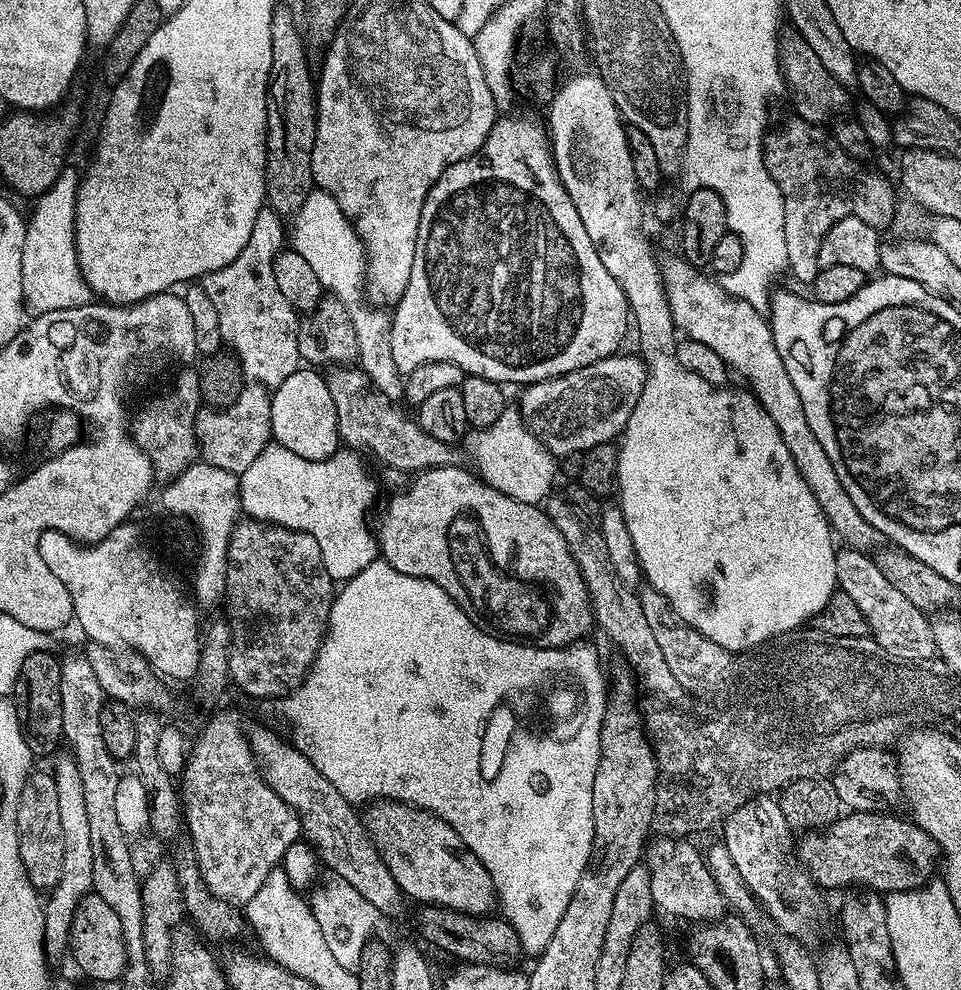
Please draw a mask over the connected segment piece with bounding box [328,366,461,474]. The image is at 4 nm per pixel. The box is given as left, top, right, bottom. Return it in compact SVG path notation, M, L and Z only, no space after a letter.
M336 366L329 372L332 373L328 376L328 396L332 399L333 410L336 411L336 428L340 431L341 438L348 443L345 445L349 449L361 454L369 452L374 459L384 463L385 469L396 468L405 474L419 474L426 468L445 468L451 464L461 463L459 447L438 442L438 438L430 438L430 434L423 432L415 419L408 420L385 392L379 392L363 367Z

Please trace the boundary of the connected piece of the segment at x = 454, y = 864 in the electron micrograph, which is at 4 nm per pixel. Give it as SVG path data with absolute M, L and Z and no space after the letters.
M378 800L367 805L368 813L363 813L362 819L382 862L386 862L386 870L394 874L394 882L403 890L405 897L418 900L419 905L448 907L462 914L477 917L487 917L497 907L496 887L482 862L454 834L454 830L442 818L424 808L415 808L402 800Z

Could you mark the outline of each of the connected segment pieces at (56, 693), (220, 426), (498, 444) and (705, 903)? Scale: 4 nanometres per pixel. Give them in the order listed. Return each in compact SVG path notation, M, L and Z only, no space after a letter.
M41 650L30 654L20 663L14 685L14 703L26 744L30 746L33 757L51 757L59 744L62 744L62 694L60 693L61 661L52 657L53 653Z
M248 382L228 408L201 410L196 416L196 443L203 463L237 474L244 472L272 440L271 405L269 389Z
M508 406L494 426L477 429L470 438L477 473L484 482L514 498L515 501L541 505L551 493L556 476L557 457L532 432L529 432L519 409Z
M661 836L653 839L646 848L646 867L650 874L650 894L652 903L668 916L677 916L680 920L700 920L696 922L715 922L724 919L726 915L726 901L724 895L718 890L714 878L708 870L702 852L691 844L692 840L678 836Z

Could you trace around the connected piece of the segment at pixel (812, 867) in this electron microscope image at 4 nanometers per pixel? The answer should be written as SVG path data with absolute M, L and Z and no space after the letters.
M849 811L847 814L841 815L840 819L835 820L834 823L828 825L826 830L809 831L807 833L807 835L805 835L808 837L806 837L805 840L802 841L800 844L800 856L798 854L799 863L802 865L804 871L807 872L808 875L811 876L812 879L816 881L817 885L819 885L819 887L824 890L827 890L827 888L844 888L843 890L852 890L852 889L855 889L857 886L859 886L861 889L871 890L874 892L879 892L881 894L911 894L911 892L913 890L915 890L915 888L925 887L925 885L927 885L929 883L929 881L931 881L928 879L931 878L932 871L934 871L935 868L937 871L938 861L941 859L940 847L938 847L938 845L936 845L936 843L934 842L934 838L930 838L930 834L926 834L926 830L922 830L919 826L917 826L917 824L913 824L911 819L904 817L904 820L903 820L903 818L900 816L888 816L888 815L892 815L892 814L885 814L884 812L853 812L853 811Z

